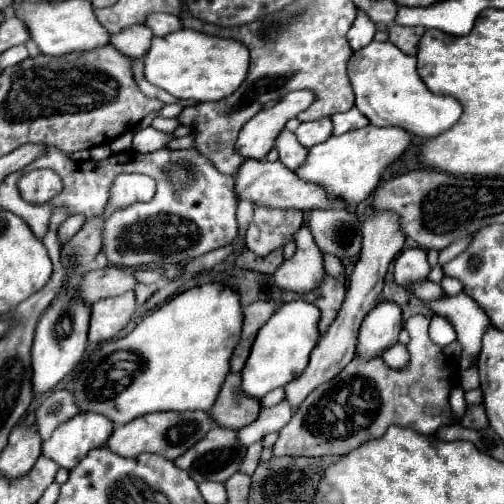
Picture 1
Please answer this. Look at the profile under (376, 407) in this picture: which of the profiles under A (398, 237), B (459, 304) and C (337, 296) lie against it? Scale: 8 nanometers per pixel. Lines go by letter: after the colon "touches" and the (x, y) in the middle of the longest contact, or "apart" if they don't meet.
A: touches (323, 383)
B: touches (455, 366)
C: apart

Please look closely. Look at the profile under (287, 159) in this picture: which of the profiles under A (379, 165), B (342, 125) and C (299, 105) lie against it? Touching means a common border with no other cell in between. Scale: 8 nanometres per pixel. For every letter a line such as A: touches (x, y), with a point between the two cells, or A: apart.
A: touches (304, 161)
B: apart
C: touches (277, 137)

